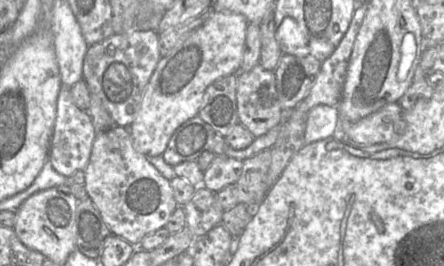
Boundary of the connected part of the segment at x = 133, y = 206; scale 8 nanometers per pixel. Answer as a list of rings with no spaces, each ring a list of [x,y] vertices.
[[[112,126],[96,132],[88,164],[84,169],[87,195],[99,210],[112,234],[132,245],[163,228],[178,206],[170,181],[139,153],[128,127]]]

